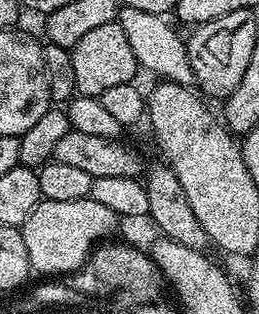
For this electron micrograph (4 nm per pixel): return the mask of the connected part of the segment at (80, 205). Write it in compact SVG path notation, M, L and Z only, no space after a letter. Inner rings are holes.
M90 196L82 200L41 200L22 227L28 265L35 273L37 270L46 274L42 276L71 275L87 262L89 254L111 235L108 233L116 225L116 214Z

